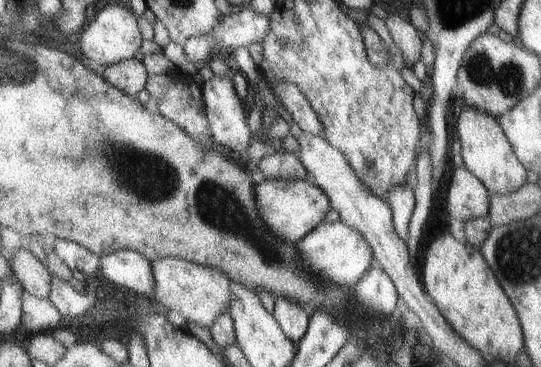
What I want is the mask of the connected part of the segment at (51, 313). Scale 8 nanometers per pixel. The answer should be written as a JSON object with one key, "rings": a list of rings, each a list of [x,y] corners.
{"rings":[[[26,292],[25,303],[25,326],[31,332],[49,332],[63,322],[63,314],[52,299],[41,299]]]}

